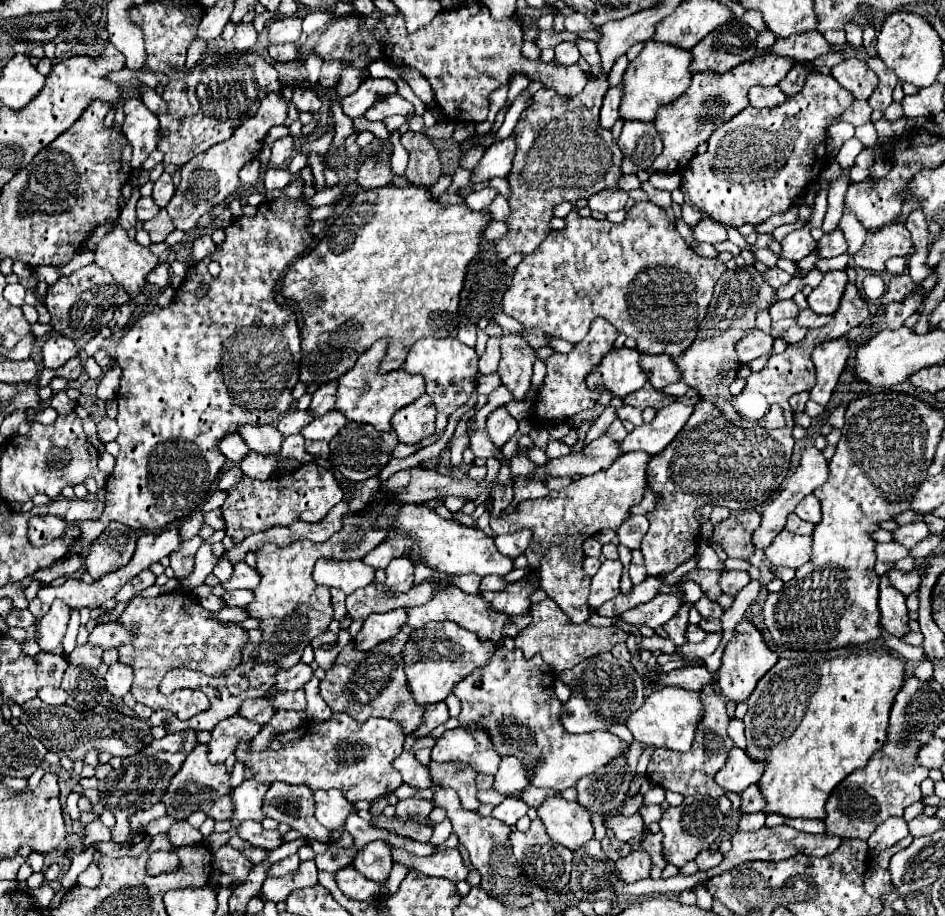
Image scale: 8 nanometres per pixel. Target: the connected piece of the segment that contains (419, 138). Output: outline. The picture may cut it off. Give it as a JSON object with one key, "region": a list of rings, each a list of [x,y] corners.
{"region":[[[407,132],[401,136],[401,144],[409,152],[409,166],[405,178],[417,186],[435,184],[441,176],[441,164],[439,164],[439,154],[435,146],[429,142],[429,138],[423,134]]]}

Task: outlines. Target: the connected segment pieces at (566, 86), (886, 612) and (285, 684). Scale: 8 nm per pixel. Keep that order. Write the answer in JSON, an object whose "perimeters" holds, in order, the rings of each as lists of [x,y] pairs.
{"perimeters":[[[[473,2],[469,6],[457,6],[451,10],[441,10],[433,22],[413,36],[407,34],[403,14],[385,14],[375,8],[373,14],[365,16],[365,26],[373,34],[377,22],[383,20],[387,34],[377,38],[387,60],[395,66],[411,66],[421,72],[421,76],[431,84],[433,96],[441,112],[451,122],[483,122],[489,110],[489,94],[505,84],[511,84],[517,72],[525,72],[531,80],[539,80],[545,88],[555,88],[563,96],[579,94],[589,76],[577,66],[557,66],[555,62],[543,64],[541,60],[527,60],[521,54],[523,30],[517,18],[493,20],[489,8],[483,2]]],[[[881,576],[881,594],[879,594],[879,610],[881,610],[881,628],[891,636],[903,638],[909,632],[909,616],[905,606],[905,596],[891,588],[887,576]]],[[[299,662],[297,666],[293,666],[291,670],[279,670],[277,672],[277,678],[275,678],[275,684],[273,684],[273,690],[277,692],[287,692],[287,690],[299,690],[303,688],[313,676],[313,670],[311,666]]]]}

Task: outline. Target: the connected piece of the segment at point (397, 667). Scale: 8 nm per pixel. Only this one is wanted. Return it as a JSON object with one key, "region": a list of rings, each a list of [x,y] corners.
{"region":[[[407,634],[397,636],[393,642],[393,656],[389,652],[369,650],[359,652],[351,644],[347,644],[341,654],[337,656],[337,662],[331,670],[327,670],[325,678],[321,680],[321,696],[327,702],[327,706],[333,712],[345,712],[357,722],[365,722],[371,716],[381,716],[395,720],[403,726],[405,734],[411,734],[421,724],[421,716],[425,712],[425,706],[419,706],[413,702],[411,692],[407,690],[407,680],[403,672],[403,662],[399,656],[399,650],[403,642],[407,642]]]}

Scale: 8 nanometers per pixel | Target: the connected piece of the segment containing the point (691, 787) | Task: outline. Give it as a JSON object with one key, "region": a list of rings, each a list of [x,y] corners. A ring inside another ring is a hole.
{"region":[[[703,686],[701,688],[701,704],[705,706],[705,714],[701,718],[701,726],[697,728],[693,746],[689,752],[679,754],[671,750],[655,750],[651,756],[651,762],[647,766],[647,778],[663,786],[665,790],[679,792],[683,796],[693,796],[693,794],[703,794],[703,796],[713,796],[719,798],[725,792],[715,784],[713,776],[715,772],[725,764],[729,750],[733,748],[733,740],[727,736],[727,726],[729,726],[729,716],[725,710],[725,702],[721,696],[715,692],[713,686]]]}

